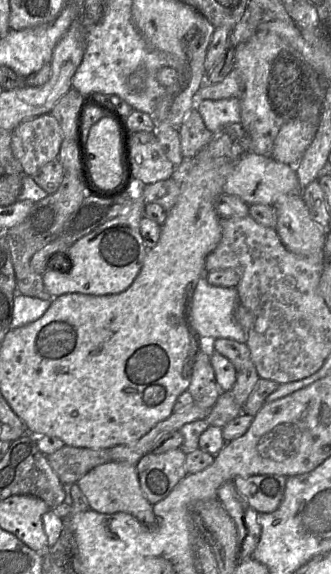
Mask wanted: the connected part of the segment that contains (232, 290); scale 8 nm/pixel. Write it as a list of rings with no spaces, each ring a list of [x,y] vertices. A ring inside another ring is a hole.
[[[205,273],[198,280],[190,306],[188,306],[188,322],[197,335],[205,341],[226,338],[246,343],[247,332],[237,323],[234,316],[238,303],[239,297],[236,287],[213,286],[208,283]]]

